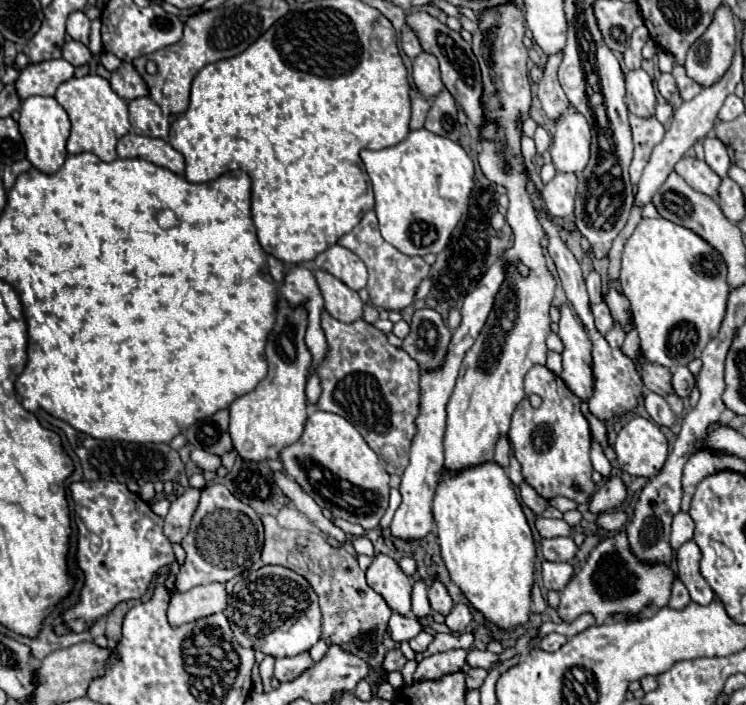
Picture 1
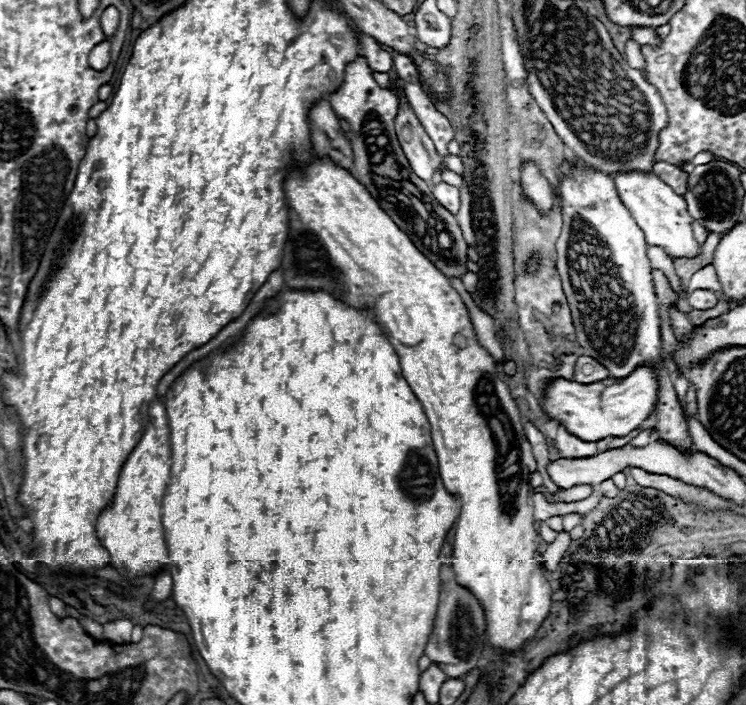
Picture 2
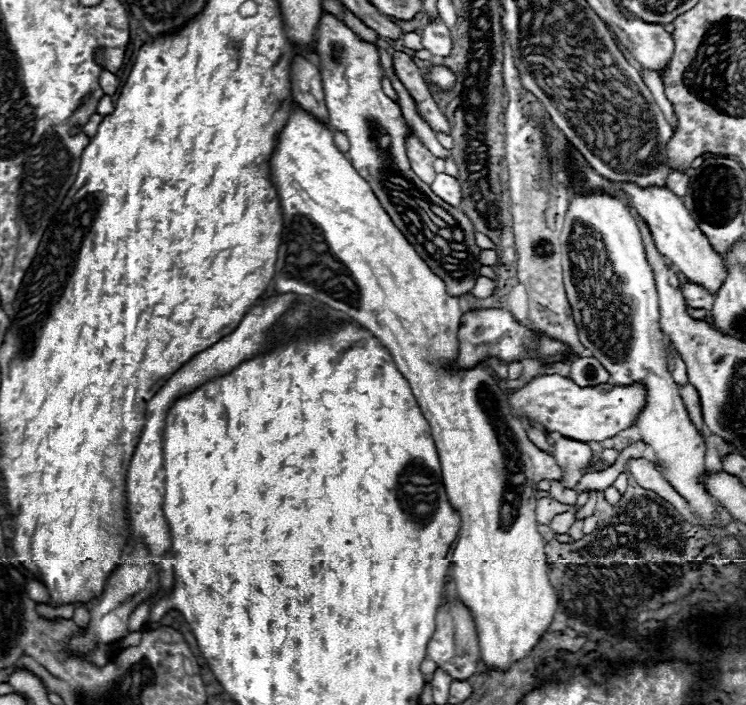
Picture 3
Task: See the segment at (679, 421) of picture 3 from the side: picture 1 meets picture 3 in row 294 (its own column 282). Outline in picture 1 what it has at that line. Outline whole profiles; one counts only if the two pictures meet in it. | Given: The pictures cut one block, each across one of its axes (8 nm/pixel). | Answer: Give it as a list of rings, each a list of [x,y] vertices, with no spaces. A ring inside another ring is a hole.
[[[262,566],[242,576],[228,596],[226,616],[234,638],[244,648],[254,648],[274,658],[296,656],[320,640],[322,614],[318,596],[300,574],[284,566]]]

